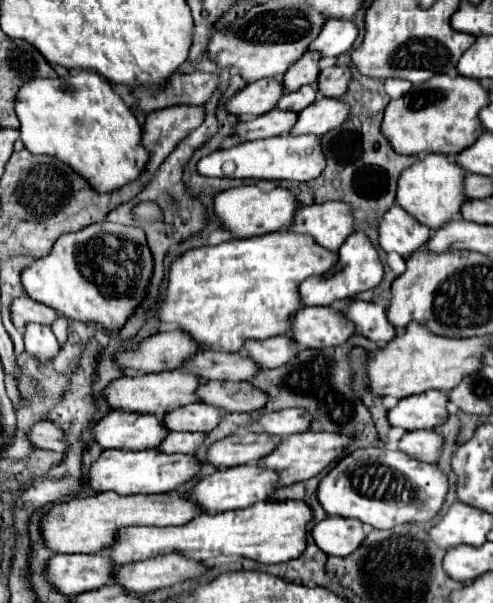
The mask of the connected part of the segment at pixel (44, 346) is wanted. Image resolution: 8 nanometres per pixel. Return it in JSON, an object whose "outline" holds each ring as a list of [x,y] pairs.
{"outline":[[[29,324],[25,328],[25,352],[39,362],[47,362],[55,358],[59,352],[59,344],[55,340],[53,330],[47,326]]]}

